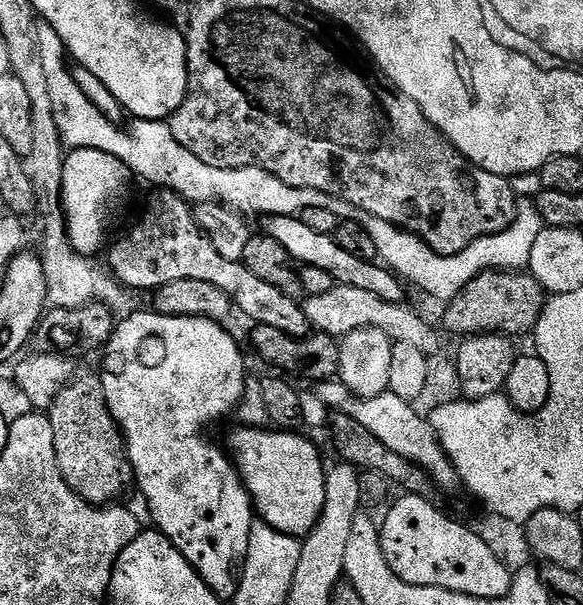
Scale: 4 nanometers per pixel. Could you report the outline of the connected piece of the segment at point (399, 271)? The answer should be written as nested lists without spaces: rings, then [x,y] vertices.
[[[38,17],[35,29],[39,35],[40,54],[43,56],[44,79],[47,80],[48,91],[51,92],[55,124],[58,125],[62,144],[70,151],[94,150],[107,152],[107,156],[115,156],[128,168],[130,175],[146,178],[154,182],[154,187],[168,188],[184,198],[190,204],[214,202],[242,215],[261,214],[260,216],[299,216],[303,208],[327,208],[327,212],[335,212],[339,220],[363,224],[375,243],[378,259],[398,278],[410,287],[418,286],[425,294],[433,298],[448,300],[456,296],[475,276],[488,270],[512,270],[521,272],[531,260],[531,248],[535,239],[543,229],[543,223],[534,199],[541,193],[540,173],[514,174],[509,183],[517,193],[517,215],[515,220],[503,232],[483,236],[472,242],[463,252],[455,256],[443,256],[435,253],[422,238],[400,230],[395,224],[387,224],[387,220],[379,220],[379,216],[371,216],[371,212],[363,212],[363,208],[355,208],[355,204],[347,204],[347,200],[339,200],[335,196],[327,196],[325,192],[315,192],[315,188],[295,188],[291,184],[283,184],[279,176],[261,166],[247,168],[211,168],[211,164],[203,164],[199,156],[187,152],[179,140],[175,140],[172,125],[168,121],[147,122],[130,121],[129,130],[120,130],[118,123],[109,118],[87,96],[83,96],[83,88],[75,84],[72,69],[67,65],[67,51],[59,32],[51,28],[47,19]]]

